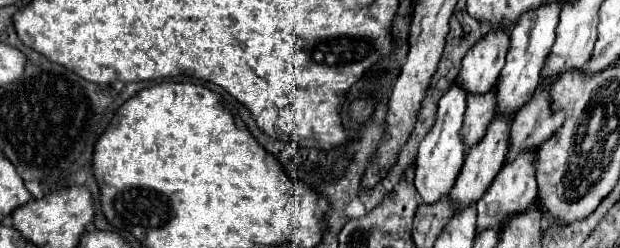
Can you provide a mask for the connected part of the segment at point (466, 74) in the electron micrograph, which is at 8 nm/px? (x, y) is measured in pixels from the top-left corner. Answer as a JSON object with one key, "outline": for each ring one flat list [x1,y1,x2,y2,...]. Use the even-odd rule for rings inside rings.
{"outline":[[487,33,463,59,463,67,459,71,459,85,467,95,471,93,487,93,495,87,499,73,505,65,509,37,503,33]]}

